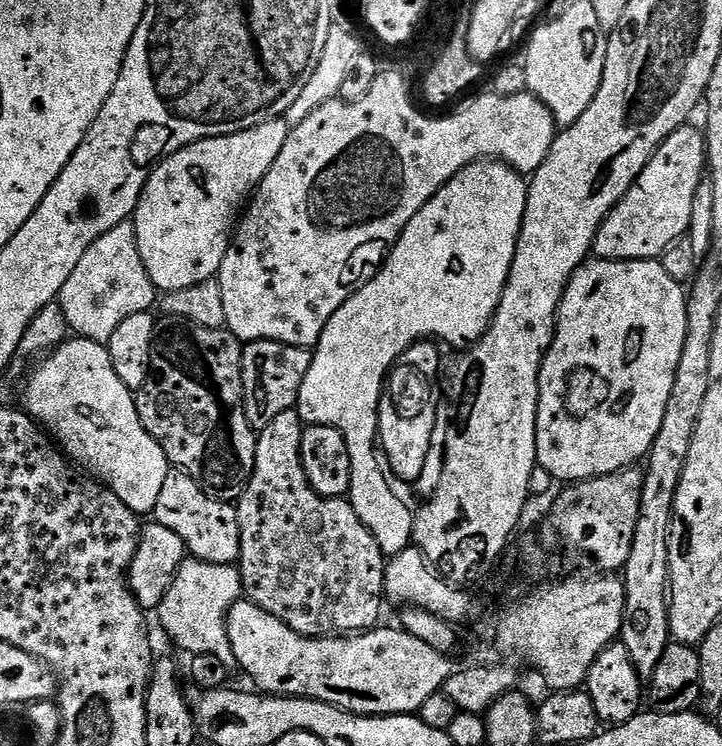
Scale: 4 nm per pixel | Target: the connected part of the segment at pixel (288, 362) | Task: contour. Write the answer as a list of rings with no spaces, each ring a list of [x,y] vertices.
[[[254,340],[244,350],[244,409],[254,430],[270,426],[278,414],[296,408],[302,382],[312,365],[312,352],[273,340]]]

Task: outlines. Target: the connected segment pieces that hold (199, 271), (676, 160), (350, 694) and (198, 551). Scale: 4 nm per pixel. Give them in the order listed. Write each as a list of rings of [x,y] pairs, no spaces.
[[[282,118],[262,122],[238,134],[199,140],[157,163],[134,213],[138,254],[142,254],[146,274],[150,274],[157,290],[164,294],[186,290],[186,286],[198,286],[198,282],[206,282],[219,273],[222,258],[232,242],[233,231],[256,187],[270,166],[274,166],[274,158],[282,154],[289,131],[290,127]]]
[[[698,127],[674,130],[652,155],[632,189],[600,223],[592,252],[602,260],[654,260],[690,226],[690,210],[700,180],[706,176],[705,133]]]
[[[247,598],[237,600],[236,604],[228,612],[230,646],[234,650],[234,658],[239,671],[244,671],[257,684],[253,685],[261,693],[269,696],[305,696],[311,700],[321,700],[327,704],[333,704],[343,708],[346,712],[355,712],[358,716],[407,716],[419,713],[422,702],[426,702],[426,698],[430,698],[430,694],[441,691],[444,683],[452,677],[454,665],[448,661],[451,659],[445,653],[434,650],[434,646],[426,646],[426,642],[422,642],[422,638],[414,638],[409,632],[405,632],[396,626],[393,626],[393,628],[384,627],[377,626],[369,631],[357,632],[351,636],[303,636],[294,630],[290,630],[290,626],[286,626],[286,622],[274,618],[274,614],[266,614],[266,610],[262,610],[252,600]]]
[[[169,471],[159,491],[154,520],[166,526],[166,530],[174,530],[195,559],[211,564],[236,564],[239,561],[240,527],[235,507],[229,501],[210,498],[182,471]]]

